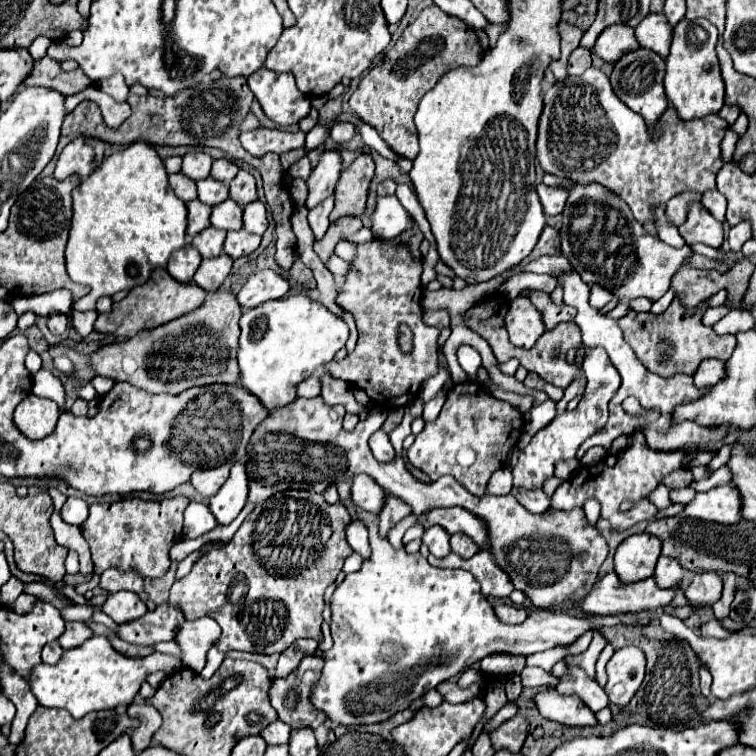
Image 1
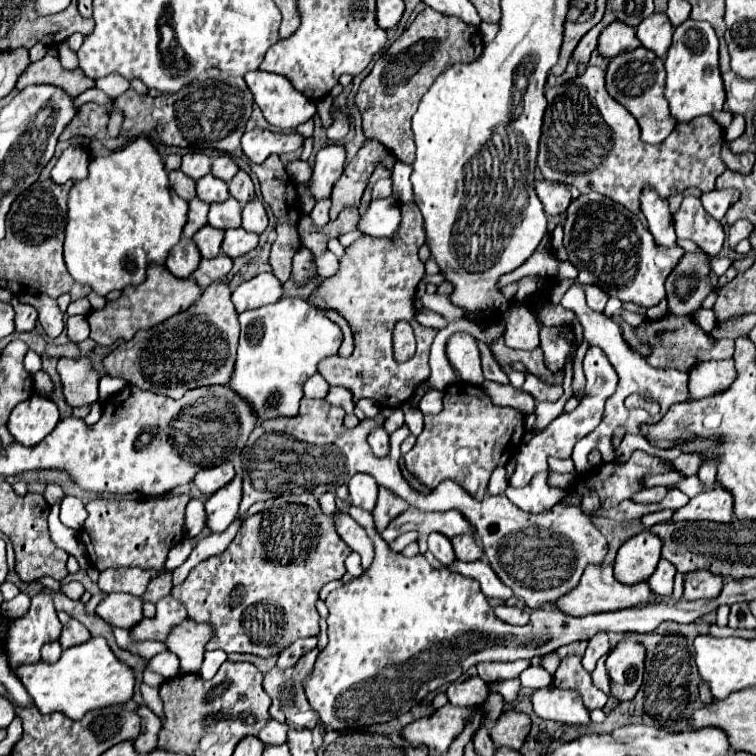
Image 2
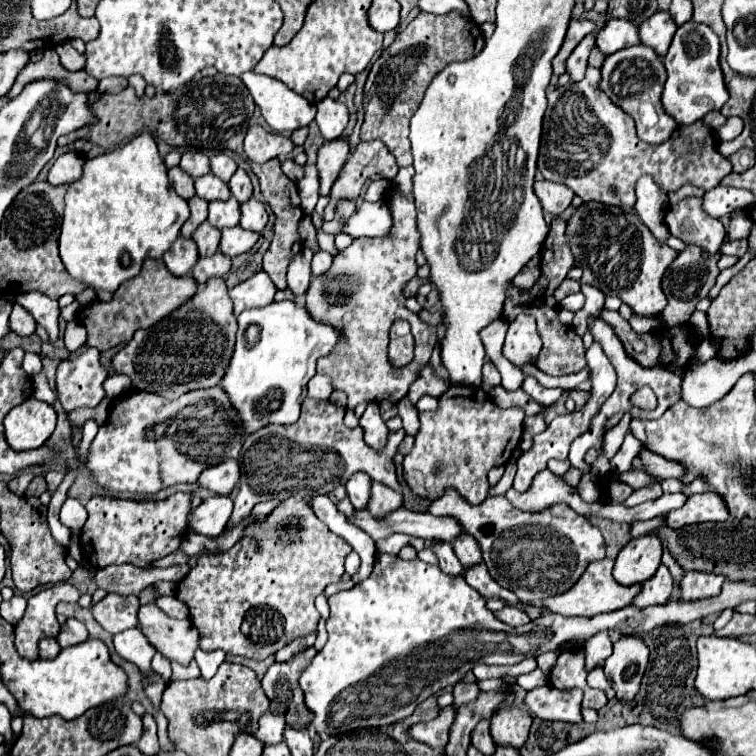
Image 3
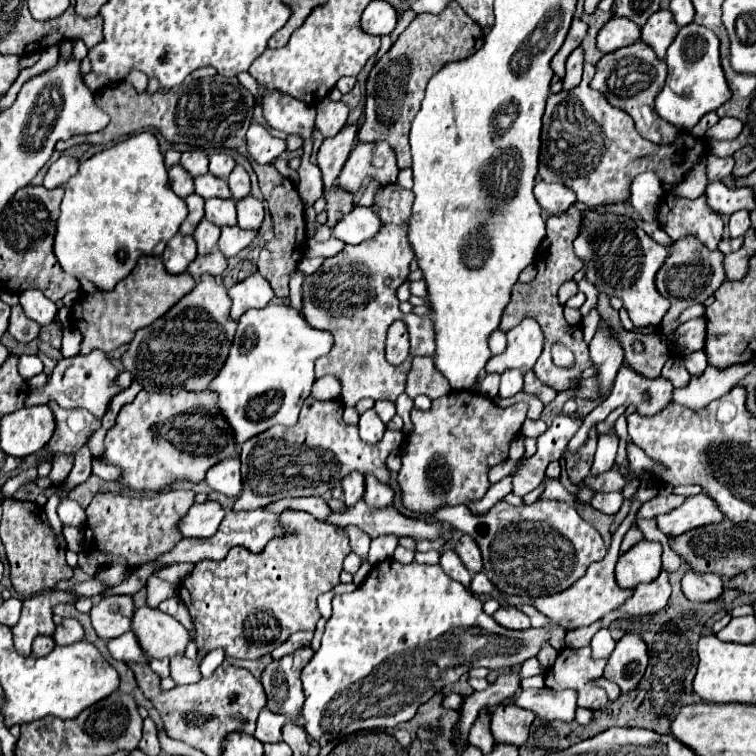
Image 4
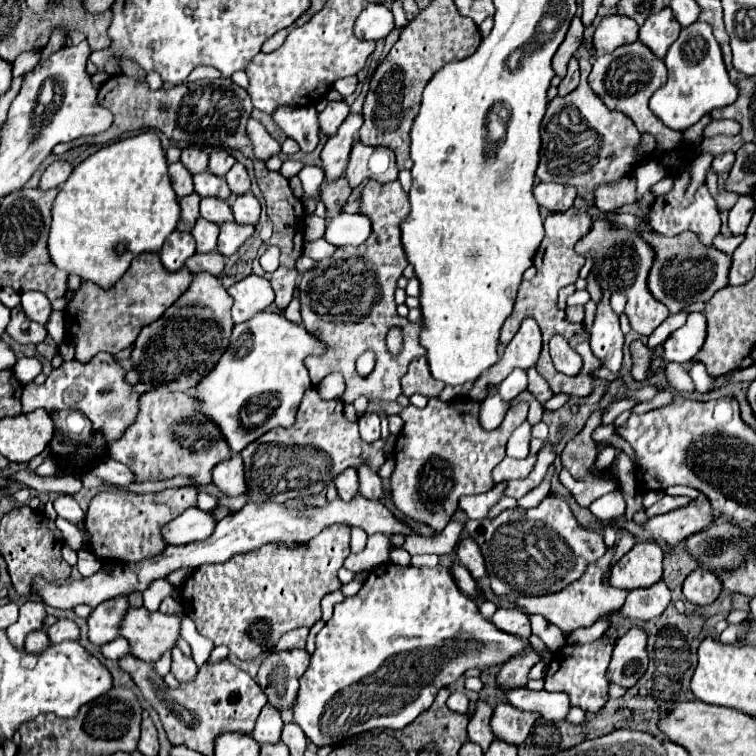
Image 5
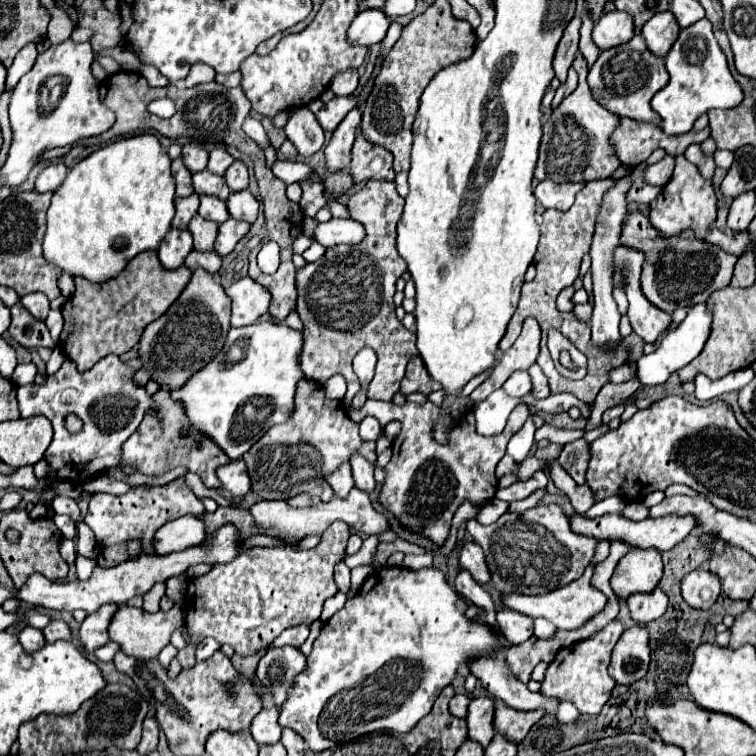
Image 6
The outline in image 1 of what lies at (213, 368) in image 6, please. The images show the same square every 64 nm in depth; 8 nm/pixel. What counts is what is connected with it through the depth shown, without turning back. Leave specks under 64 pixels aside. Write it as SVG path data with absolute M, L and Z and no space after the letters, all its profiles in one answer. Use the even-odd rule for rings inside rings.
M306 294L270 300L246 310L240 318L240 328L240 384L258 396L268 410L296 400L294 386L330 362L350 336L350 328L340 316Z

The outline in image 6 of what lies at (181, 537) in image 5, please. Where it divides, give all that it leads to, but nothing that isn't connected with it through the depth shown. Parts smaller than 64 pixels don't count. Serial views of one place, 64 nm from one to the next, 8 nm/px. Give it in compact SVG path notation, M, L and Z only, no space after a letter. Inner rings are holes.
M184 514L176 520L166 522L156 532L156 554L180 552L182 548L190 548L192 544L200 544L206 540L206 524L194 514Z

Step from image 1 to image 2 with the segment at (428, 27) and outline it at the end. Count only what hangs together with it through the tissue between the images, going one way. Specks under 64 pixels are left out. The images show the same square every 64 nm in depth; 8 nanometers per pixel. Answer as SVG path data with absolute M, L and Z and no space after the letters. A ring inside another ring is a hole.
M424 8L402 32L402 36L376 60L372 72L358 88L354 102L362 114L362 128L366 138L382 142L400 162L412 164L416 156L416 144L410 120L418 108L420 98L444 70L460 62L476 60L482 54L482 44L482 34L476 26L456 20L456 16L444 16L432 8ZM384 76L392 78L390 86L384 82Z

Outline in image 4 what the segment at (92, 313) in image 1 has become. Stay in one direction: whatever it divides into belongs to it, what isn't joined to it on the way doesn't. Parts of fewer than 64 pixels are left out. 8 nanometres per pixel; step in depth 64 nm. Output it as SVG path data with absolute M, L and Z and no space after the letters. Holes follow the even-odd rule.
M64 328L64 338L62 338L64 358L76 356L80 352L80 344L82 344L82 332L76 332L74 328Z

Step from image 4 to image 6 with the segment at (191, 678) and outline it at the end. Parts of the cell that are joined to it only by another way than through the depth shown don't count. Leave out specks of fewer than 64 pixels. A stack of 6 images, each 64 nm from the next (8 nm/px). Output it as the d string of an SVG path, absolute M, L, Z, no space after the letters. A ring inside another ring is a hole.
M336 522L322 534L320 546L312 550L254 546L242 552L242 562L214 564L204 576L190 580L184 610L192 642L176 654L182 670L196 664L194 644L206 636L212 636L220 644L230 644L238 656L252 656L258 650L272 646L274 638L278 638L286 628L300 624L310 626L318 620L324 600L338 592L334 566L342 562L348 538L348 524Z

